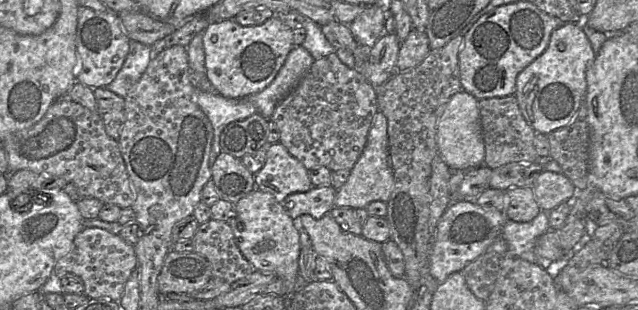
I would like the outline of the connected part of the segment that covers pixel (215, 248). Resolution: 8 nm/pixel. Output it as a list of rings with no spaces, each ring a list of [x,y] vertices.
[[[210,219],[199,224],[192,241],[193,252],[210,263],[213,278],[232,284],[254,271],[239,250],[228,222]]]

